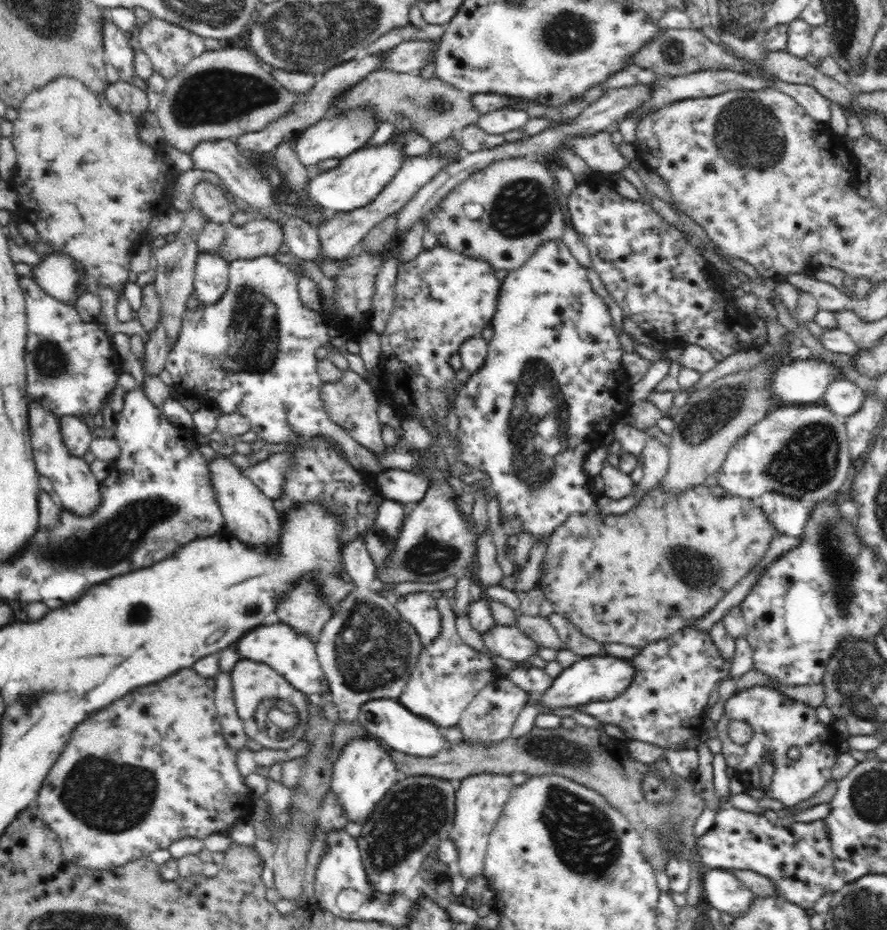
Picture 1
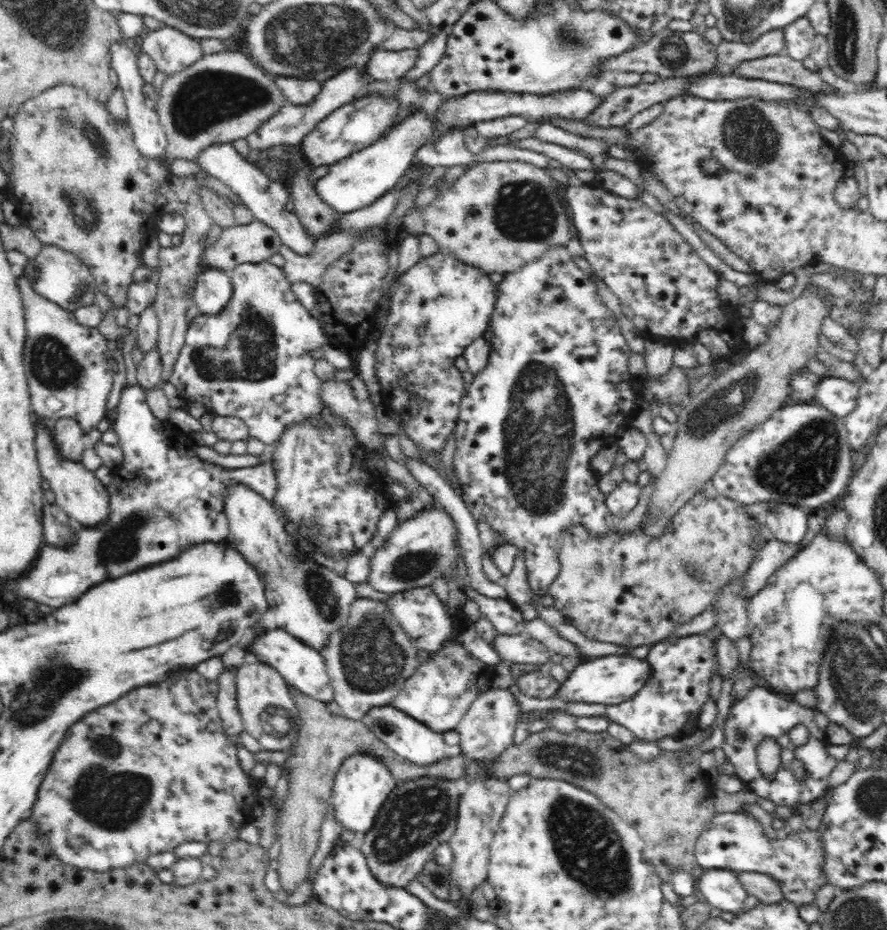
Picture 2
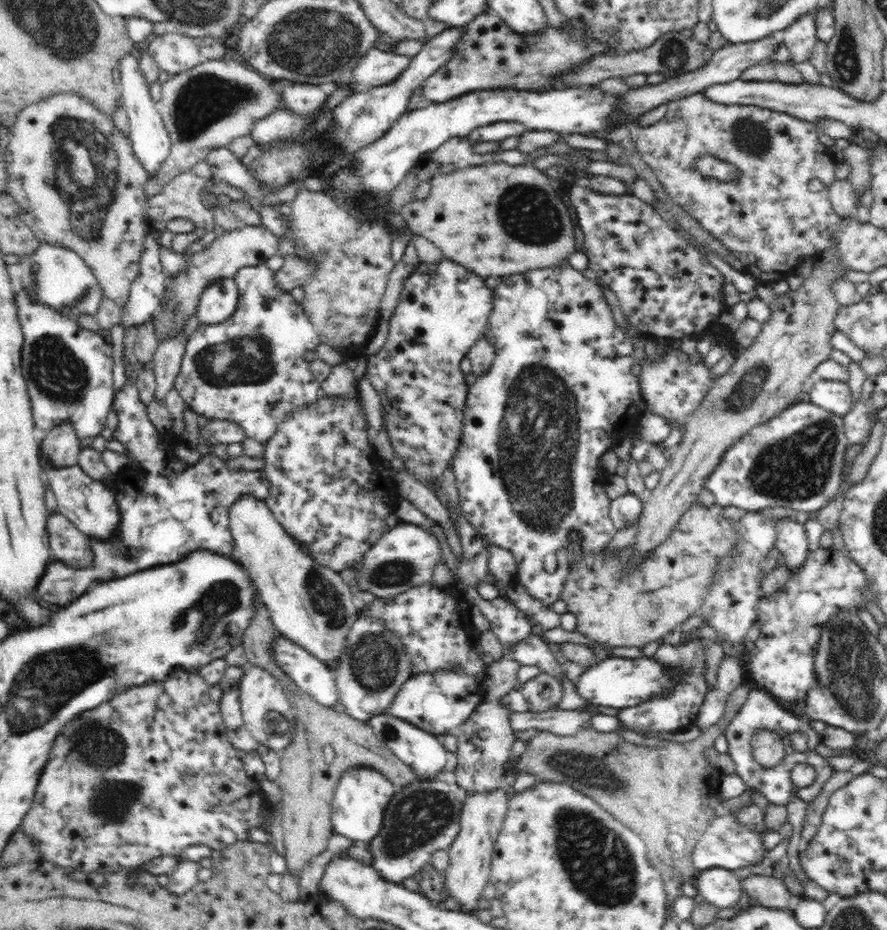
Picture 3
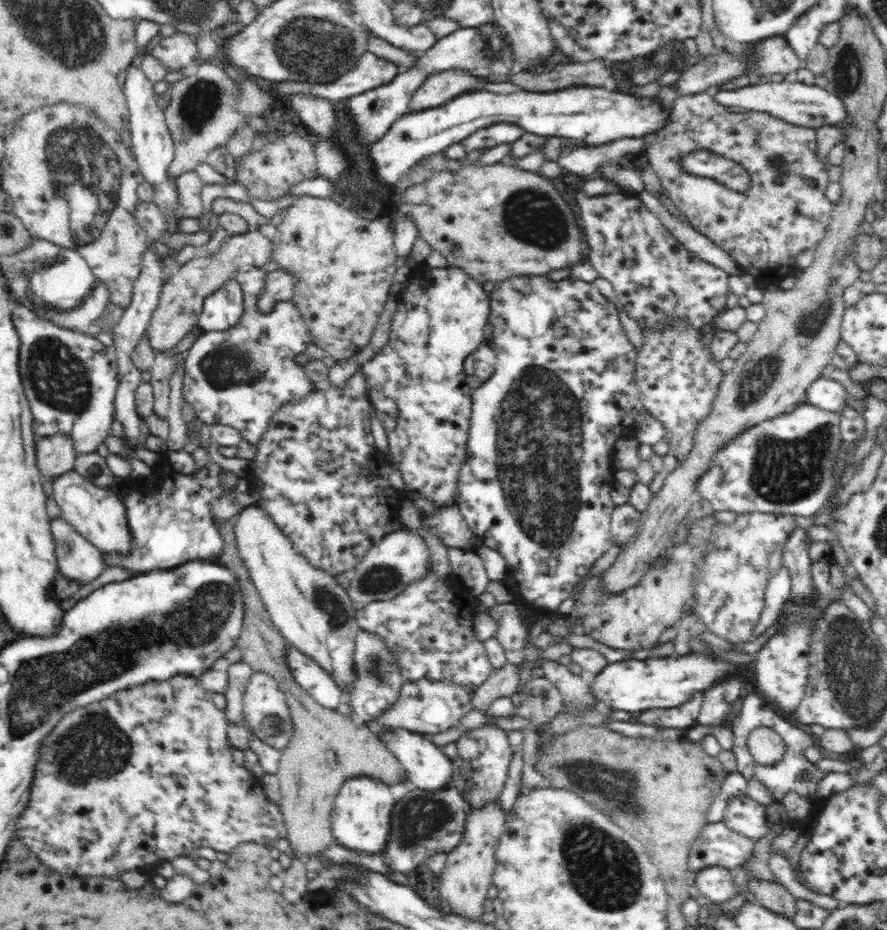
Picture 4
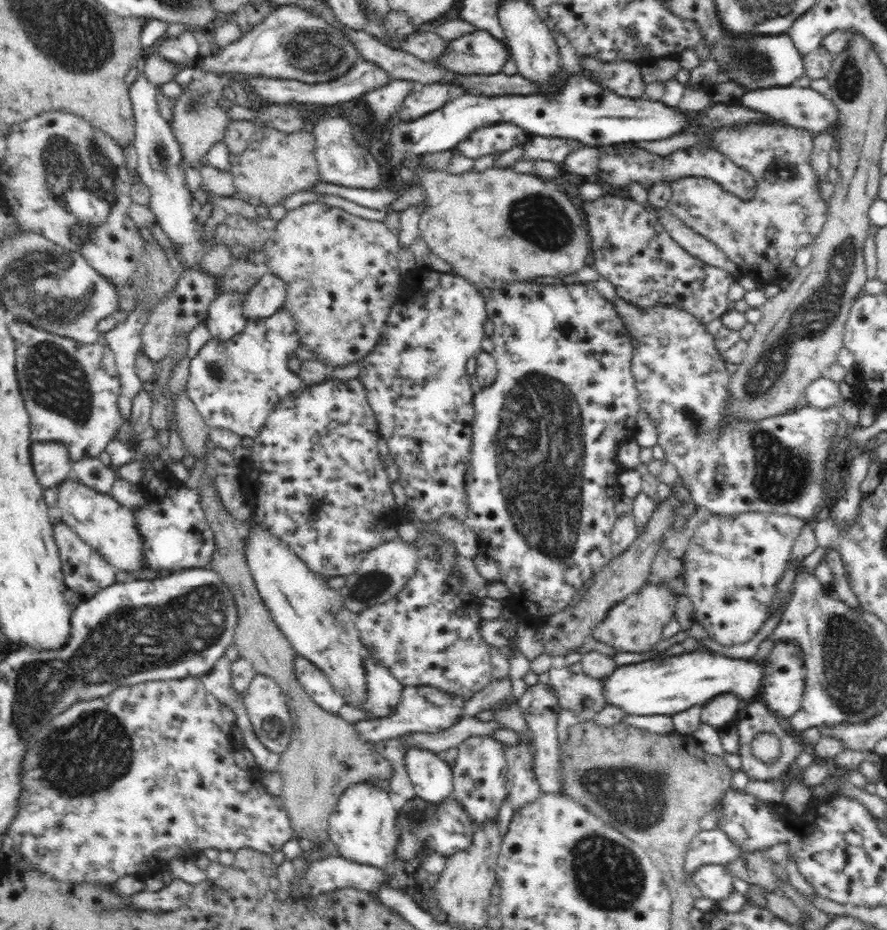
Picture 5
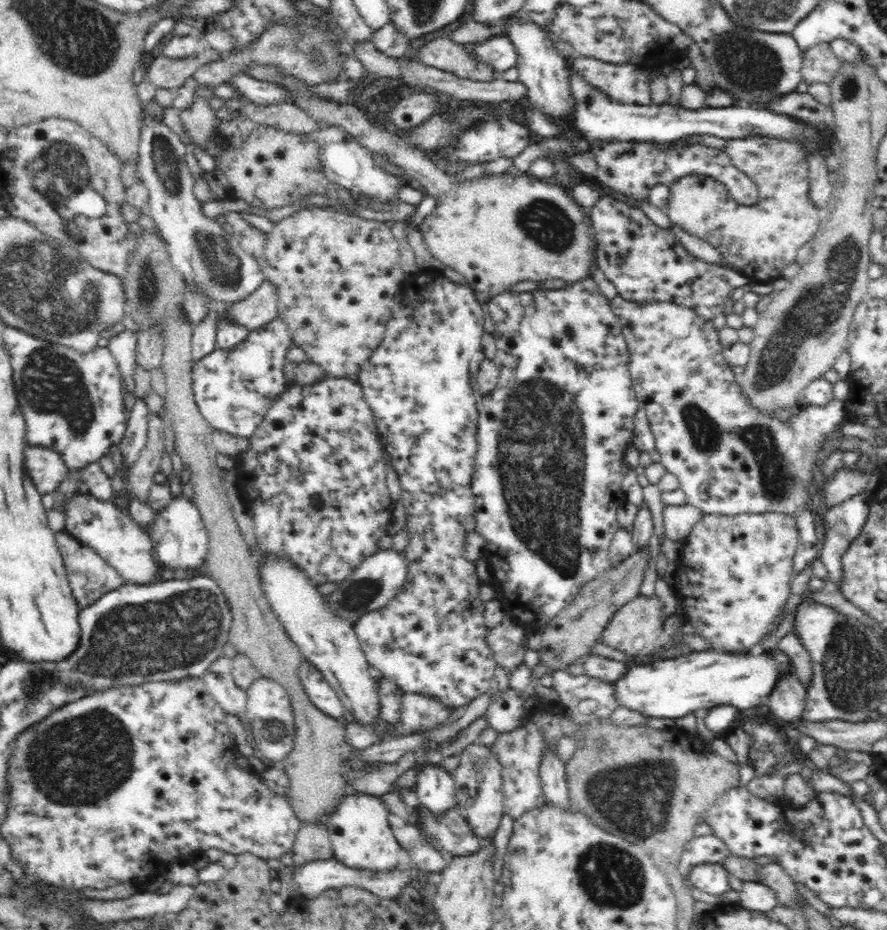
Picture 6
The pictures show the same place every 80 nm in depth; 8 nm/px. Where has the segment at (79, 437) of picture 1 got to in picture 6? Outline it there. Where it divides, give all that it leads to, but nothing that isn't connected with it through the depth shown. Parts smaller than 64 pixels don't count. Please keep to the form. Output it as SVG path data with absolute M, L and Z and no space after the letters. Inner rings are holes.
M28 446L24 462L25 471L42 495L55 491L62 480L71 474L58 451L46 449L44 446Z

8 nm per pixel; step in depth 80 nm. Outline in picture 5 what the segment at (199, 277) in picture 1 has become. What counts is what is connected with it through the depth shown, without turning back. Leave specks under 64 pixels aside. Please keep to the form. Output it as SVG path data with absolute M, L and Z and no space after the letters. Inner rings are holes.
M217 292L216 298L212 300L208 317L204 321L213 338L230 340L244 330L247 321L242 315L244 297L245 294L241 292Z

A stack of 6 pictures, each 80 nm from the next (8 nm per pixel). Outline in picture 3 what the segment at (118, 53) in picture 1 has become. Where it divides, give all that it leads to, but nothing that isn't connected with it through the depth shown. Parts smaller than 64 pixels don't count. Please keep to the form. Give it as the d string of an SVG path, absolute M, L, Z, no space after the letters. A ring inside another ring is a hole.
M126 54L118 62L118 70L120 71L120 96L130 125L129 139L134 147L134 153L144 165L144 169L154 177L161 170L162 162L164 162L166 156L170 154L171 138L158 109L156 109L156 103L150 95L150 83L142 74L139 59L131 54Z

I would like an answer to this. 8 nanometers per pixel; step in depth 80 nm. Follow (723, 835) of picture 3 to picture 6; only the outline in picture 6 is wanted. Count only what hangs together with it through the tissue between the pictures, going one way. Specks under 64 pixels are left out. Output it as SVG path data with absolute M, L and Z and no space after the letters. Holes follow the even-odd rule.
M713 834L702 835L688 841L679 860L678 873L686 876L693 866L706 863L720 863L728 855L733 856L728 847Z

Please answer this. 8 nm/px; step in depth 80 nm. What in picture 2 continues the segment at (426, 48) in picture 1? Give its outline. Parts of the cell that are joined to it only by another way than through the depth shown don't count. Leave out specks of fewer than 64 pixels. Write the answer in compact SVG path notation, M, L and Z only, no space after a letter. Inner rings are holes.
M379 47L369 53L361 64L365 65L365 72L370 78L389 82L403 78L415 65L418 53L418 49L388 51Z

